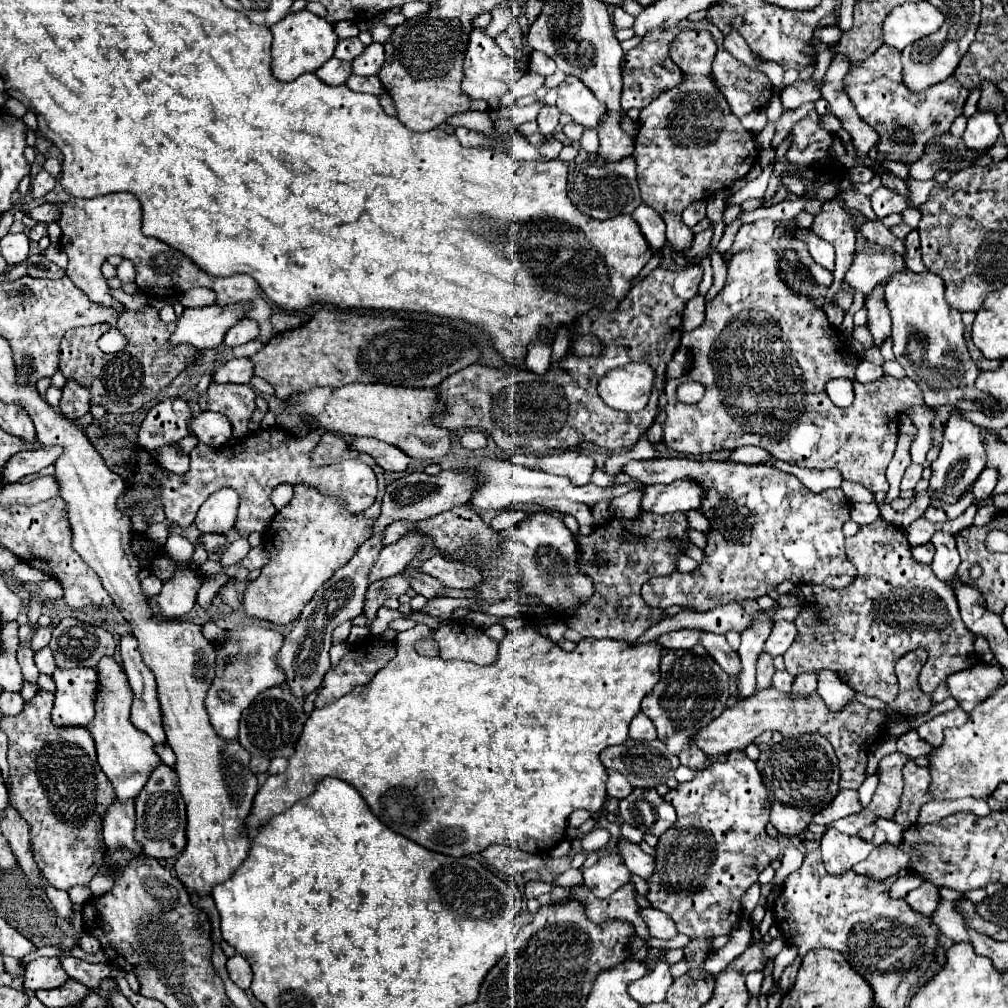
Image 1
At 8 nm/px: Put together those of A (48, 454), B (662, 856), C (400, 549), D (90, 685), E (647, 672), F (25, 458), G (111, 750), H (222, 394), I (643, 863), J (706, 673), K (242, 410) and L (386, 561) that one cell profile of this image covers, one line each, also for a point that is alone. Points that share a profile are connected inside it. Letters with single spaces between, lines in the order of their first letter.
A F
B
C L
D
E
G
H K
I
J

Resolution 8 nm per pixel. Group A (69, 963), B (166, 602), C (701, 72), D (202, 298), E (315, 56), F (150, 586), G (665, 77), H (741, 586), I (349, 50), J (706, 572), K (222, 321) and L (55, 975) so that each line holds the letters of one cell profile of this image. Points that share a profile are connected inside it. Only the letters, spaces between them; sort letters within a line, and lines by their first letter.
A
B
C
D
E
F
G
H J
I
K
L

